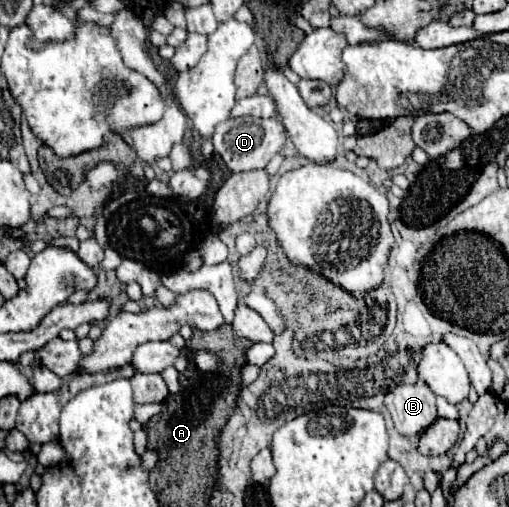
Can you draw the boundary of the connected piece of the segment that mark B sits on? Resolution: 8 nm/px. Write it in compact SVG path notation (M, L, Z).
M423 381L401 385L387 393L385 407L391 413L397 431L405 437L417 437L437 419L435 395Z

